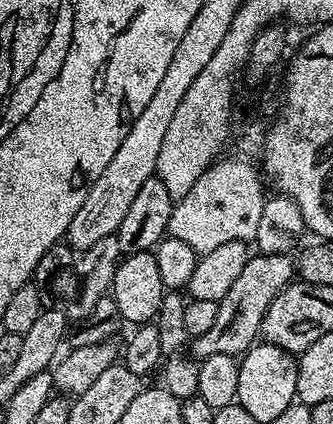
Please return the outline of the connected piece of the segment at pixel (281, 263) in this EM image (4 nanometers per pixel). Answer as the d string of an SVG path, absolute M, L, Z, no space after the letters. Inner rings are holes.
M267 253L250 255L247 266L243 266L243 274L235 278L231 290L223 294L223 298L217 301L219 314L215 323L207 330L207 334L196 337L191 344L191 352L194 357L204 358L211 354L231 354L240 357L258 343L261 336L263 318L275 302L275 298L289 284L295 280L294 261L285 254Z

